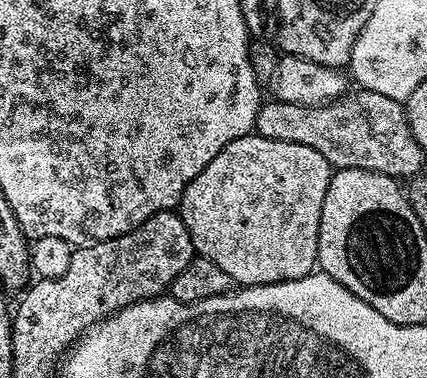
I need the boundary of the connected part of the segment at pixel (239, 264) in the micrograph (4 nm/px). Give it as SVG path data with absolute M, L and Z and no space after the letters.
M259 135L239 137L226 143L226 147L222 147L222 151L218 151L218 155L214 155L214 159L210 159L210 163L206 163L206 167L202 167L202 171L188 184L178 206L180 217L186 223L186 231L190 231L193 250L199 256L218 263L218 267L222 267L222 271L226 271L226 275L230 275L233 283L240 287L302 279L318 265L318 227L322 219L322 203L326 199L333 172L333 166L326 159L322 159L322 155L314 151L314 147L306 147L302 143L282 143L282 139L266 139Z

